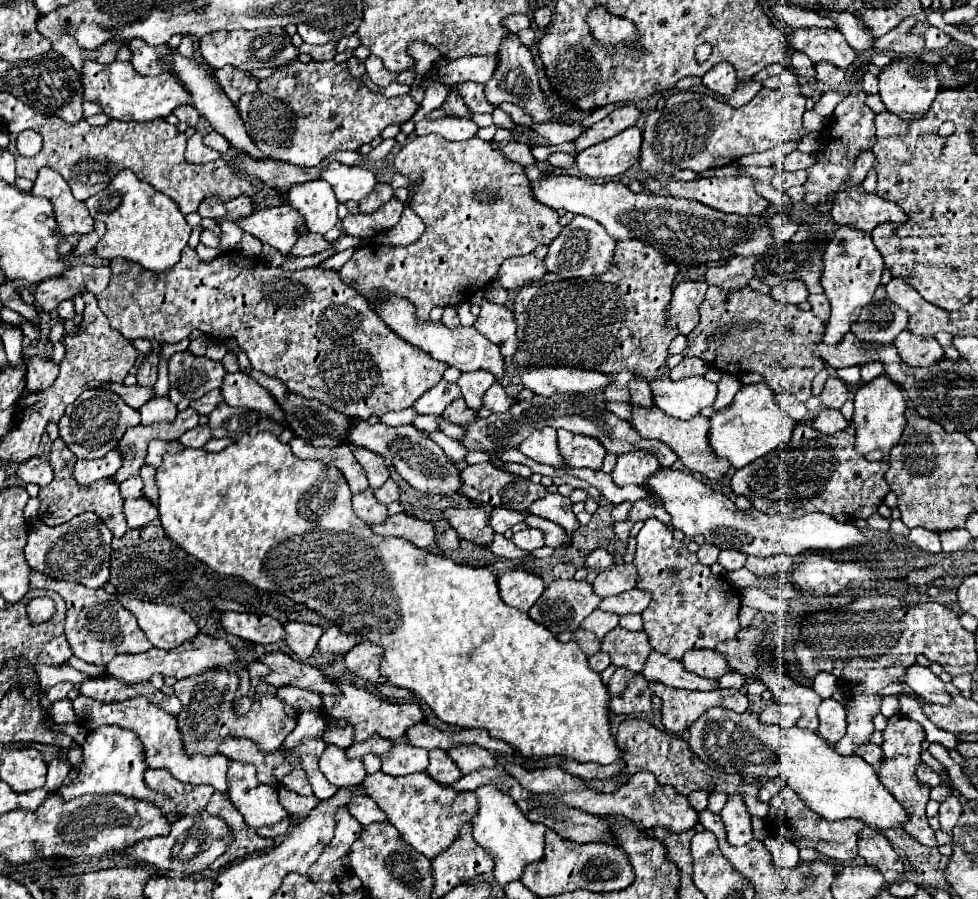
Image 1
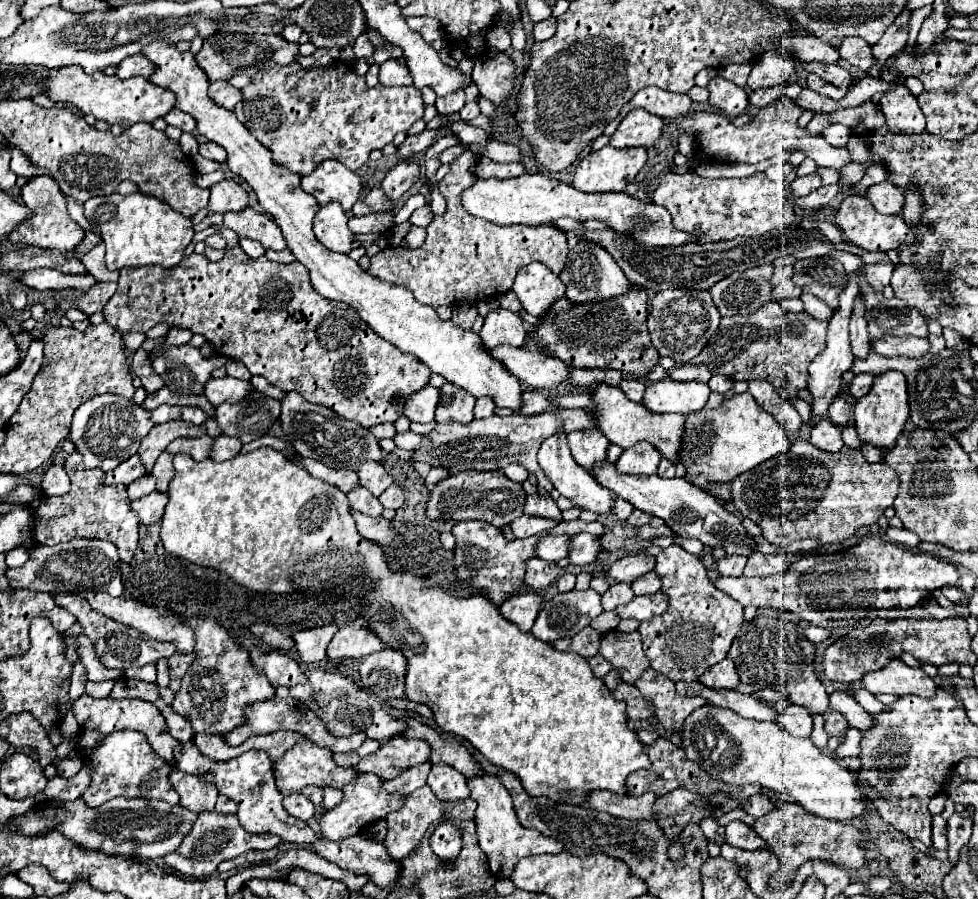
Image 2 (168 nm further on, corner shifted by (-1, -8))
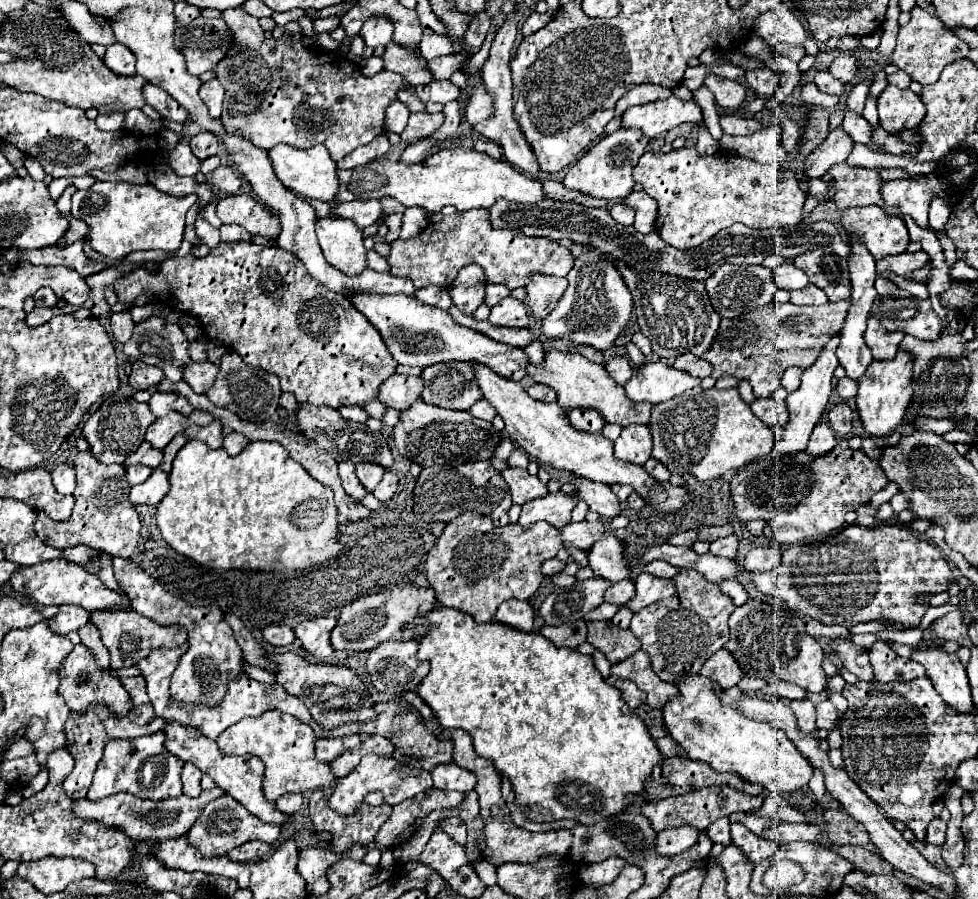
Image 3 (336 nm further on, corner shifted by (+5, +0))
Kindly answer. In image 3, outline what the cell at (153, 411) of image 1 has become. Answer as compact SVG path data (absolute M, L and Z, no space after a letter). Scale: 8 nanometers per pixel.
M155 391L151 395L148 405L155 417L163 417L165 413L169 413L171 410L183 415L190 415L194 410L185 397L175 395L175 393L163 393L163 391L159 391L159 393Z

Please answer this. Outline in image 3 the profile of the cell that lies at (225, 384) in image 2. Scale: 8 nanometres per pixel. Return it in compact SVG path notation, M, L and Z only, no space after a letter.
M187 361L183 365L183 381L189 383L189 387L195 393L205 393L205 389L209 389L209 385L213 385L215 377L217 377L217 365L213 365L211 361Z

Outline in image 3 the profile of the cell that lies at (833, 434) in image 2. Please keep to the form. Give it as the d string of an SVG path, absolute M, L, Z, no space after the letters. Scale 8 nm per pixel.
M819 423L811 433L811 439L809 439L809 445L807 445L807 455L823 457L835 445L837 445L837 437L835 437L833 429L827 423Z

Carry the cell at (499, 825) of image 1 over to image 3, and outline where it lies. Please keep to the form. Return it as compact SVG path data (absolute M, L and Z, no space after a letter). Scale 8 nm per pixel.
M463 729L453 731L451 741L455 745L453 751L453 761L457 765L461 765L463 769L469 769L477 775L477 785L475 791L479 795L479 803L481 803L481 815L483 815L483 823L485 823L485 851L483 851L483 859L489 861L491 865L499 867L503 863L537 863L541 857L565 857L569 853L571 847L571 833L569 831L549 831L549 833L529 833L517 825L513 825L509 809L505 805L505 801L501 799L501 775L495 773L493 765L489 765L489 761L485 761L483 757L479 757L473 749L473 739L469 733L465 733Z

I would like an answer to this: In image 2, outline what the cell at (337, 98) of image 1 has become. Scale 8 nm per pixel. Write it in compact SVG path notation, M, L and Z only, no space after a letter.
M333 61L327 67L303 69L295 65L275 65L251 77L251 85L243 89L243 101L235 105L235 115L251 131L261 145L271 149L273 159L297 175L309 175L325 159L335 159L347 169L357 171L373 149L383 149L401 131L407 131L423 117L421 91L415 87L367 87L365 77L359 77L349 63Z

